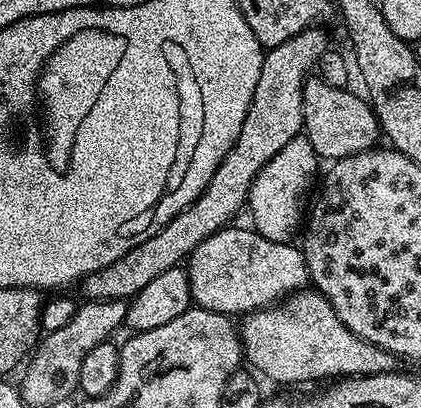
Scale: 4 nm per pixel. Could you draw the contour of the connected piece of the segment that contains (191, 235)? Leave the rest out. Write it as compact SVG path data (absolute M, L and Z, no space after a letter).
M320 26L307 28L302 30L302 34L282 42L282 46L274 46L265 51L262 74L258 74L258 86L254 86L254 98L250 98L250 110L246 110L246 122L242 122L242 130L234 146L219 164L206 190L158 234L146 239L122 258L112 262L110 266L85 276L80 284L85 299L100 301L132 299L151 279L183 263L210 234L227 227L233 221L231 219L240 210L243 211L255 176L291 139L303 133L304 81L319 65L322 54L330 48L328 36L322 29L323 27Z

